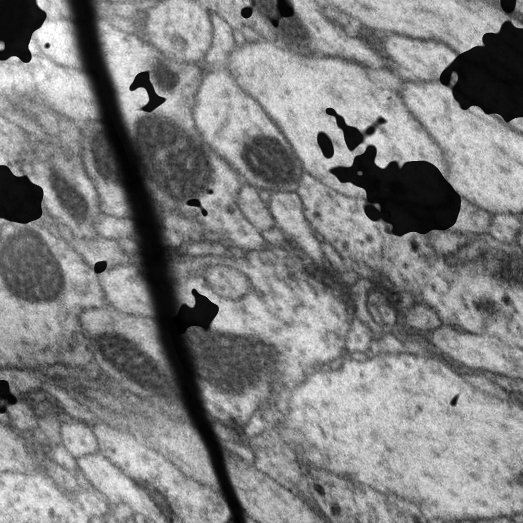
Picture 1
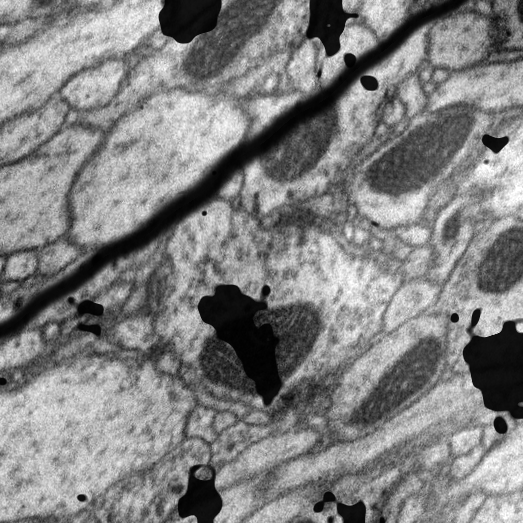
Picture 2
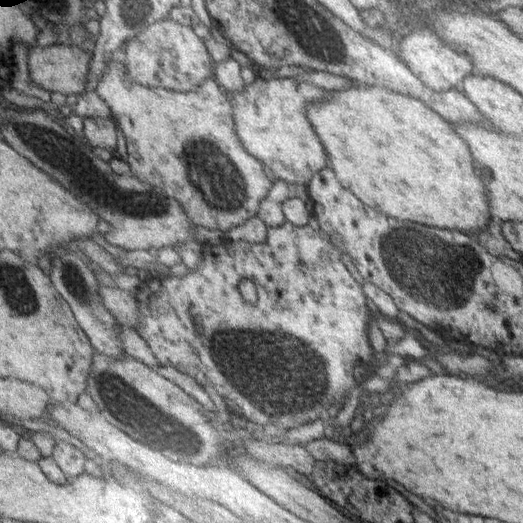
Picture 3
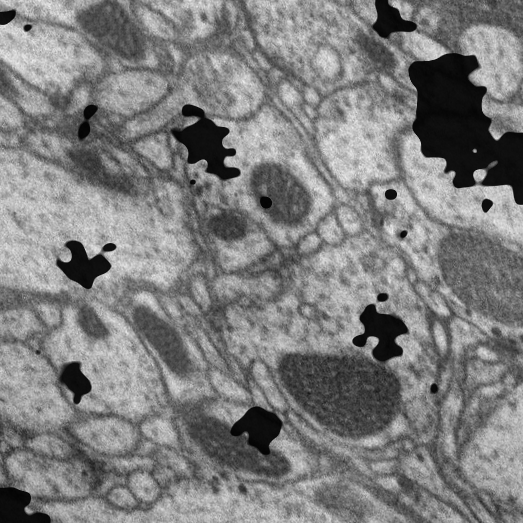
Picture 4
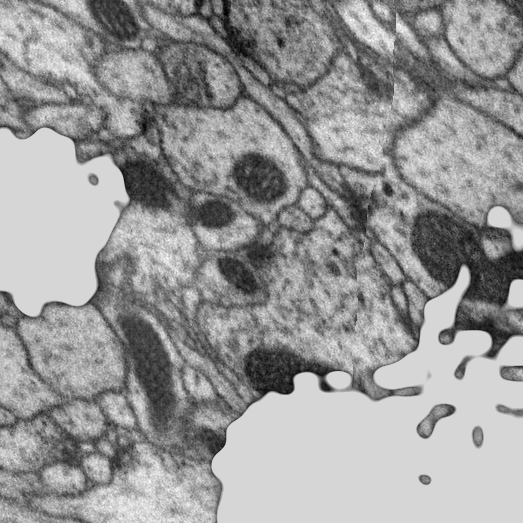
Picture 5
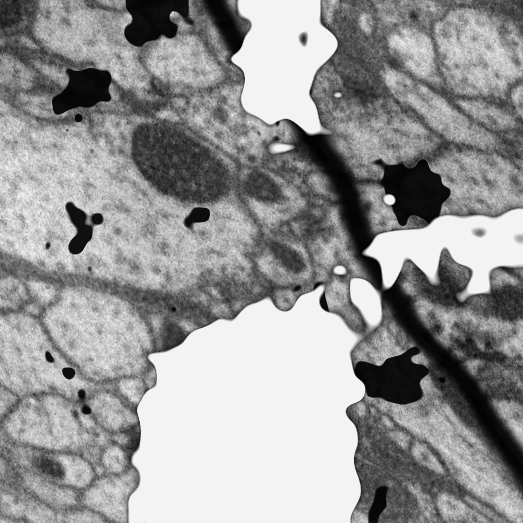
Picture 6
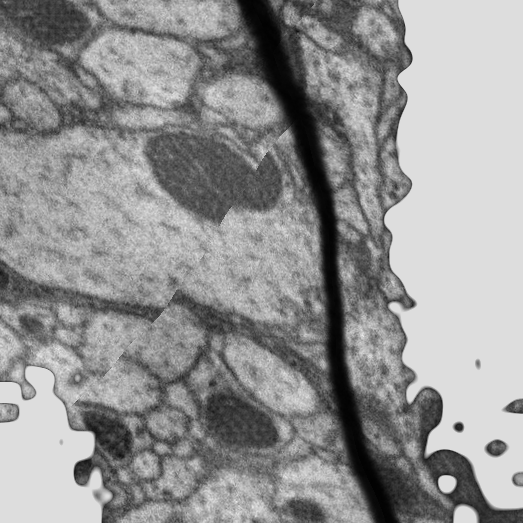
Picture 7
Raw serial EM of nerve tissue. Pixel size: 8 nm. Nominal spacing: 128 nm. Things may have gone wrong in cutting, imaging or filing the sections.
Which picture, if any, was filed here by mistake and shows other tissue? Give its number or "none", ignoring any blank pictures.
none

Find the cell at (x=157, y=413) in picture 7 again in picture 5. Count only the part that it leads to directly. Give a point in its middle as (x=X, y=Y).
(x=87, y=421)

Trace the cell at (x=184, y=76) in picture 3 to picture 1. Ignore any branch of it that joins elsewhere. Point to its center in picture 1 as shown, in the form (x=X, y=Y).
(x=182, y=26)

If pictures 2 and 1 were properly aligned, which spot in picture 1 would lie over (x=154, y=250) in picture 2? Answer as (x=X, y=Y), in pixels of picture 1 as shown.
(x=353, y=266)

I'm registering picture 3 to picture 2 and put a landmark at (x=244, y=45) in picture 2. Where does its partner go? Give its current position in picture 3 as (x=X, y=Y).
(x=270, y=33)

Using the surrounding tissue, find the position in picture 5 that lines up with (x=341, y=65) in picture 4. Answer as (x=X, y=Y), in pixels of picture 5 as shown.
(x=312, y=54)

